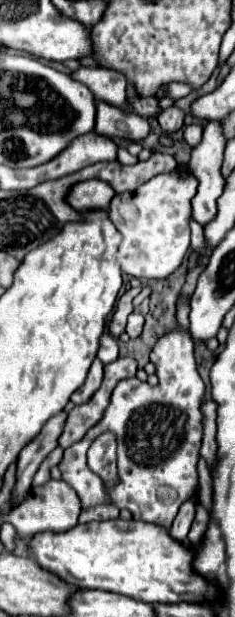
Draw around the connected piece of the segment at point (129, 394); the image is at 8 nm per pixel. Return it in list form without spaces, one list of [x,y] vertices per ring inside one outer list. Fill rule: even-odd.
[[[182,295],[176,305],[178,327],[162,335],[150,353],[150,363],[156,365],[158,385],[152,387],[138,379],[122,379],[112,391],[106,415],[78,443],[64,449],[60,463],[62,479],[76,491],[82,509],[110,503],[118,509],[128,509],[136,521],[170,529],[178,507],[198,489],[196,463],[200,459],[206,385],[196,371],[188,315],[190,295]],[[106,431],[112,431],[118,441],[118,483],[110,489],[106,489],[104,481],[86,465],[88,447]]]

